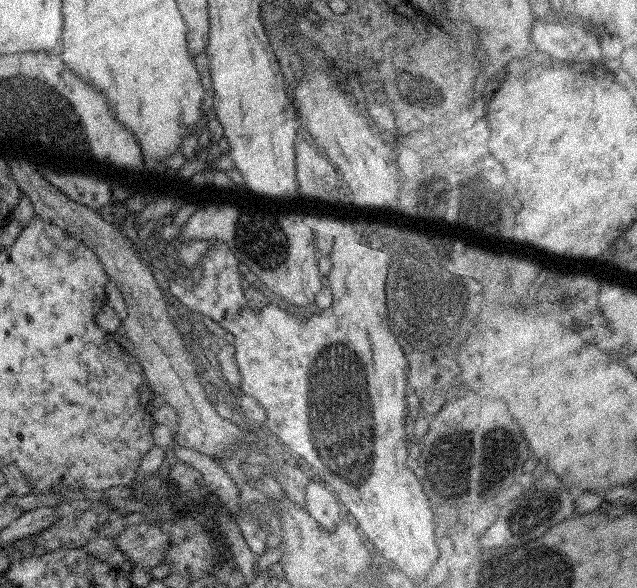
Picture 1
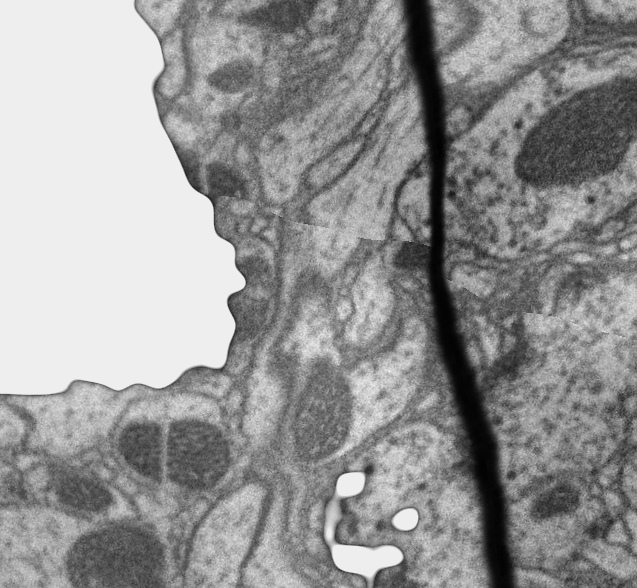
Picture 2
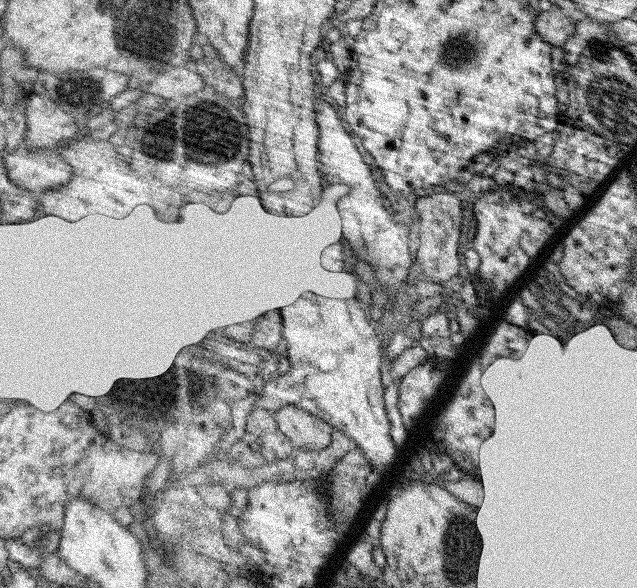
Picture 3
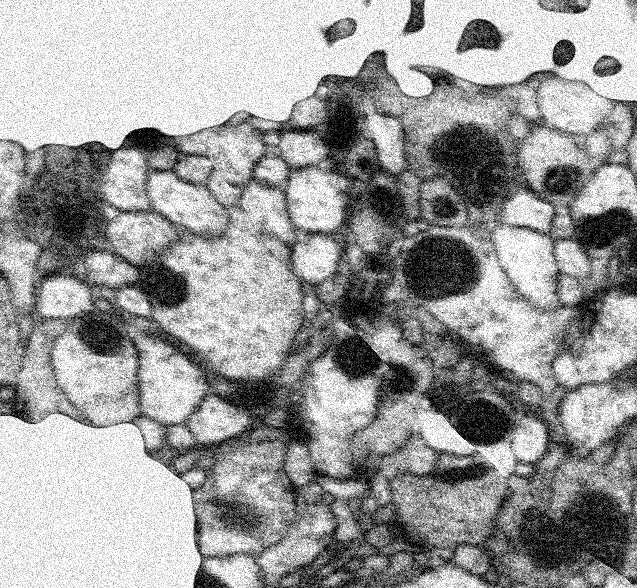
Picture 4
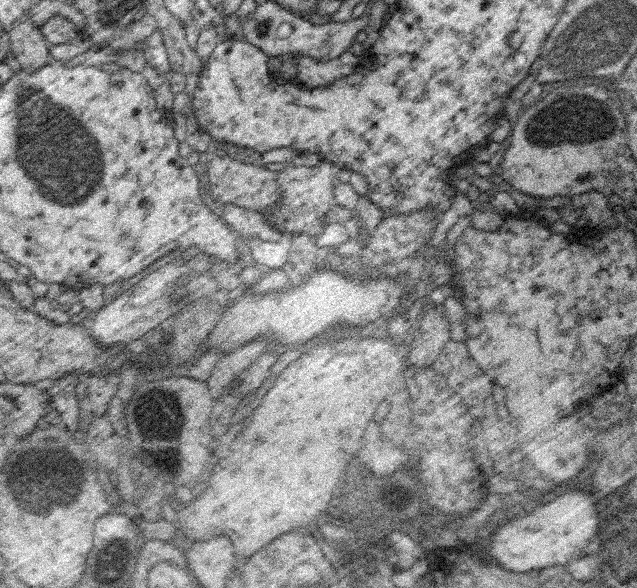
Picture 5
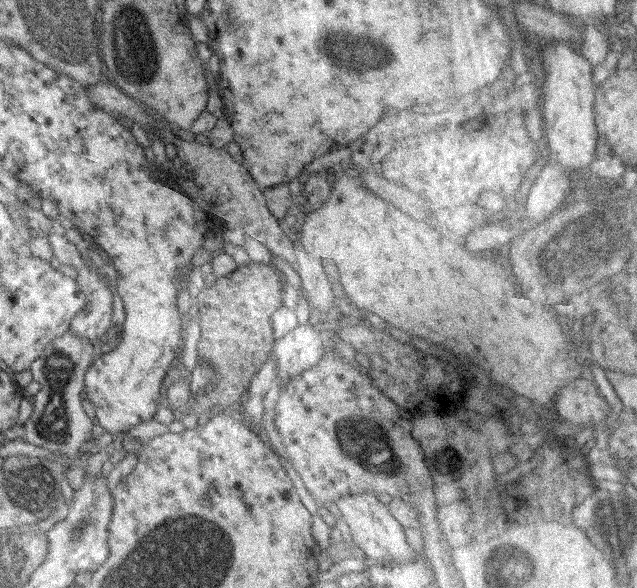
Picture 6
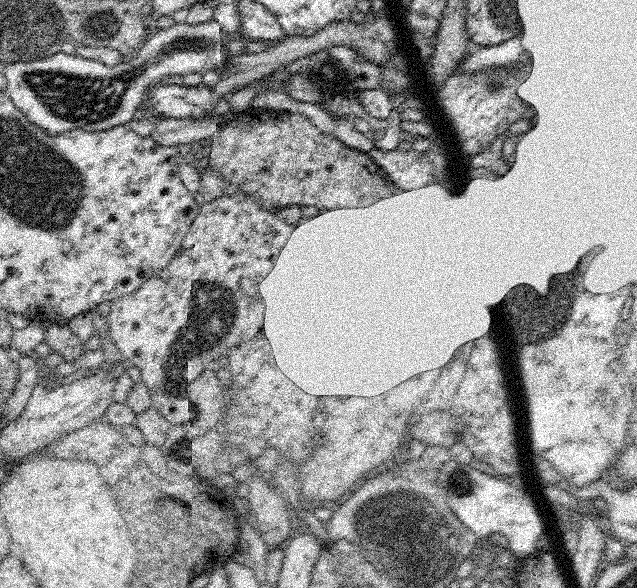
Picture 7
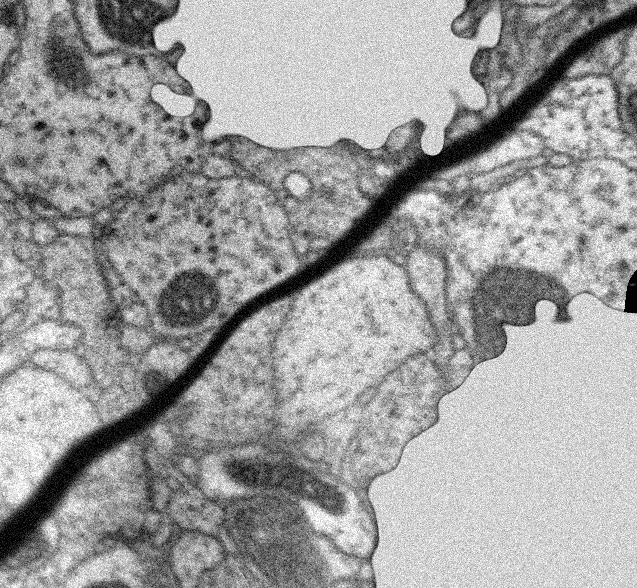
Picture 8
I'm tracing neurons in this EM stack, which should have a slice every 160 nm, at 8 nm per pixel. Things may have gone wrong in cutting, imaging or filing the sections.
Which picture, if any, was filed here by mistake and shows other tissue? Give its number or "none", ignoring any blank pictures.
4

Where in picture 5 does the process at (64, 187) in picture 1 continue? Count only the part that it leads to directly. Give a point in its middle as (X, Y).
(432, 87)

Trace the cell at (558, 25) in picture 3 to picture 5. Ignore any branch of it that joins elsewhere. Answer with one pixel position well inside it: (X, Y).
(28, 46)

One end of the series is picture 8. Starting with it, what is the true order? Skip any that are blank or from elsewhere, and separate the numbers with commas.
8, 7, 6, 5, 3, 2, 1

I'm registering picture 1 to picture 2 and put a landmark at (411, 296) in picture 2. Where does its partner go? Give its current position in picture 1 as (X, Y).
(256, 281)

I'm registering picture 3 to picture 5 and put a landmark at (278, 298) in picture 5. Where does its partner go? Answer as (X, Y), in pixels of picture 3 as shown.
(330, 263)

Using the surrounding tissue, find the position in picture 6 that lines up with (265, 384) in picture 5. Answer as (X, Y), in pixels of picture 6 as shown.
(422, 353)

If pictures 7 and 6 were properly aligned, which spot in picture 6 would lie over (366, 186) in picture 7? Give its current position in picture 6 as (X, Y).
(257, 267)

